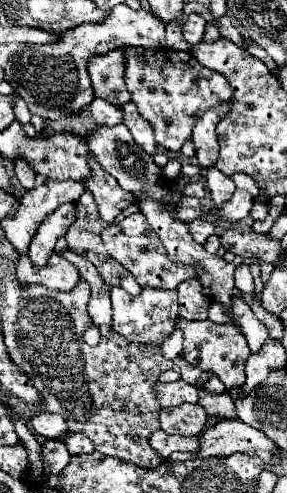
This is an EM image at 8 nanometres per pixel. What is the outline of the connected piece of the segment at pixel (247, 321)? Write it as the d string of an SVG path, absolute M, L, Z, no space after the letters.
M233 298L233 310L235 310L235 316L239 318L239 326L241 326L241 332L245 334L245 338L247 338L251 354L259 352L261 344L265 344L265 340L267 340L267 328L265 328L265 324L261 324L253 316L251 308L241 298Z

